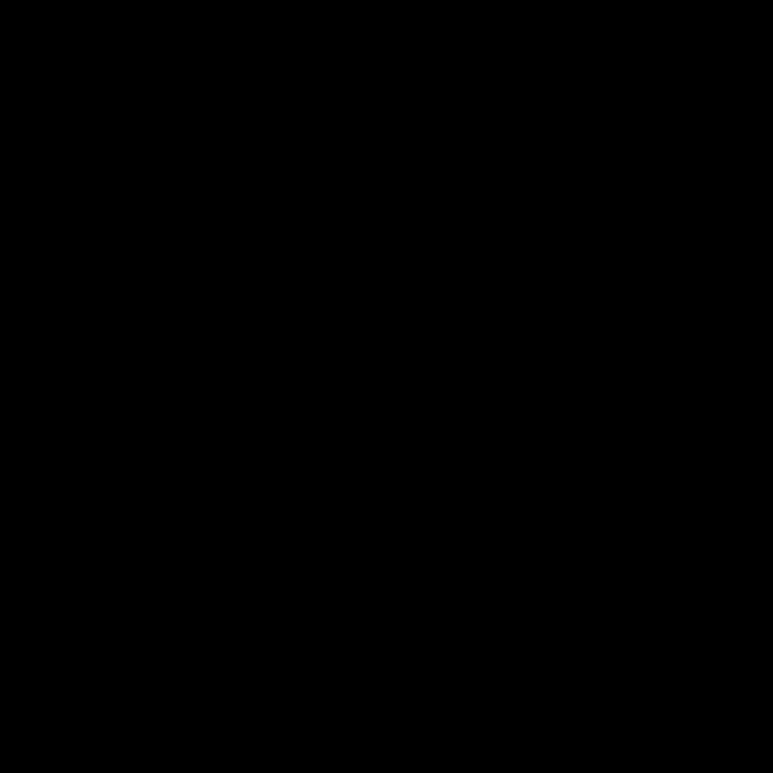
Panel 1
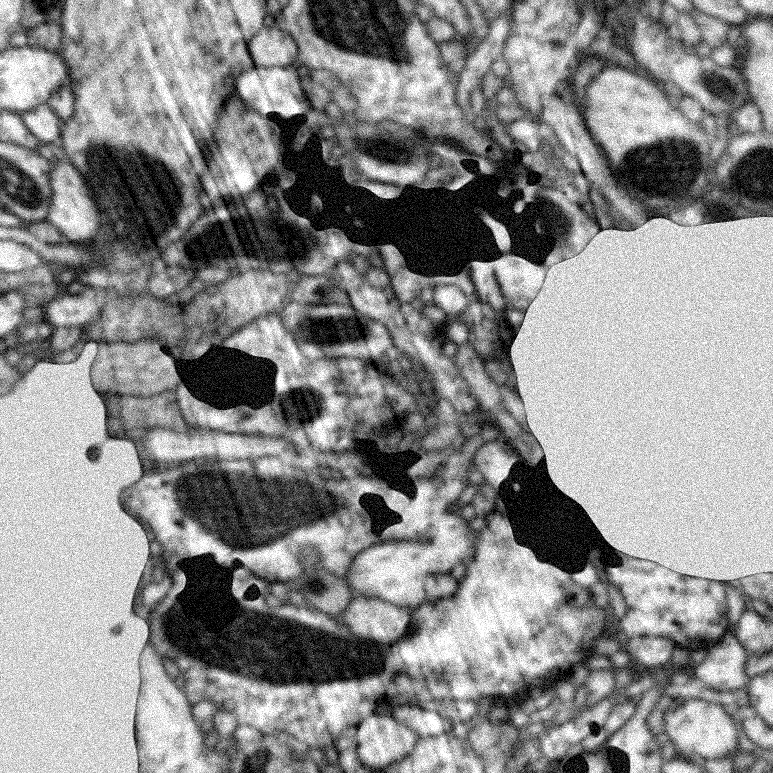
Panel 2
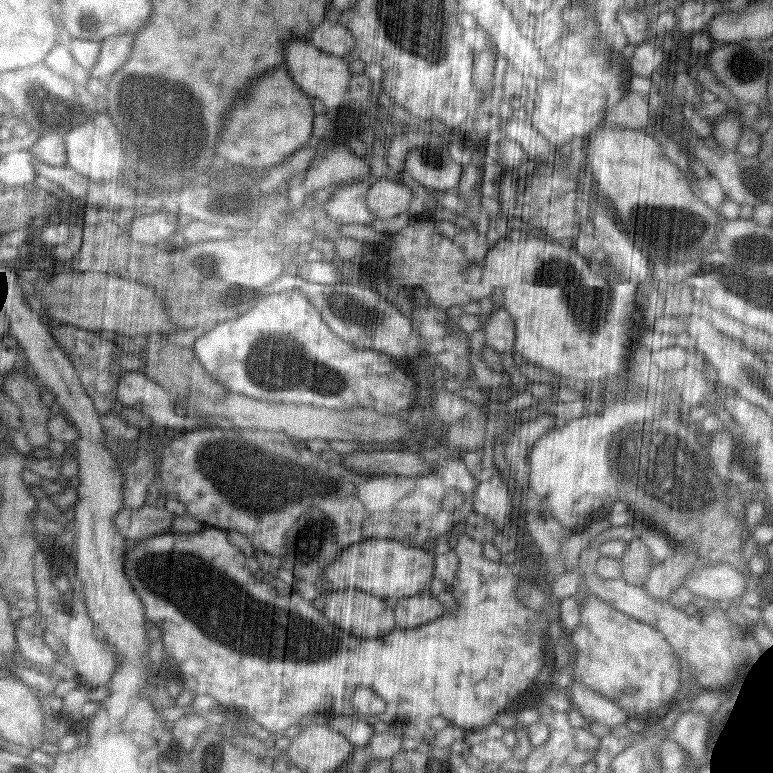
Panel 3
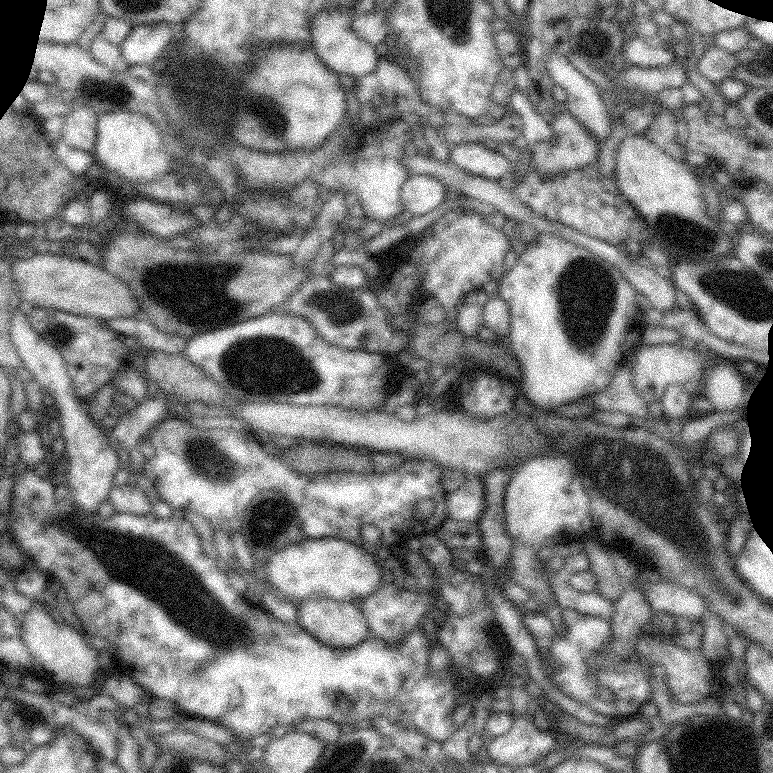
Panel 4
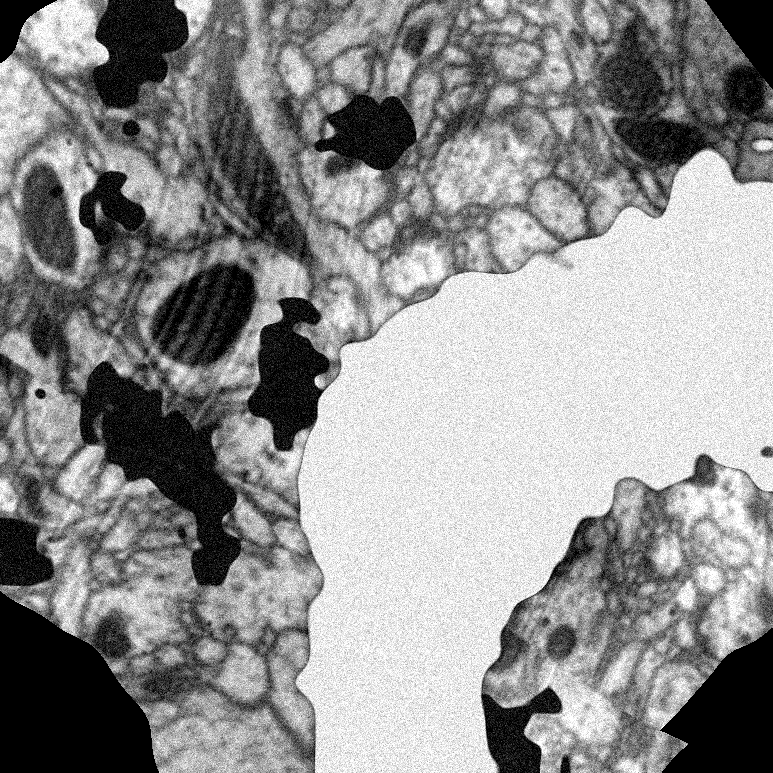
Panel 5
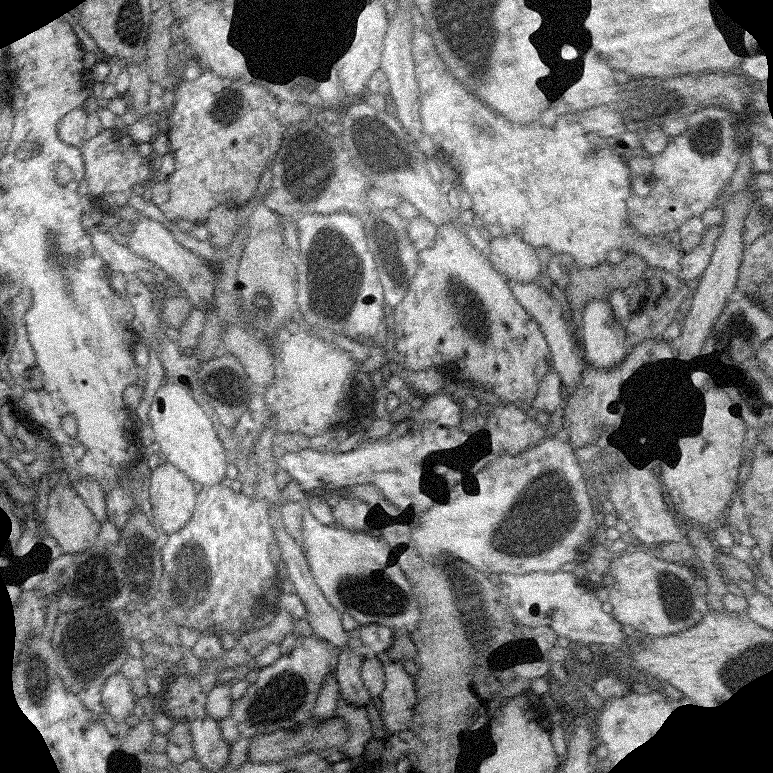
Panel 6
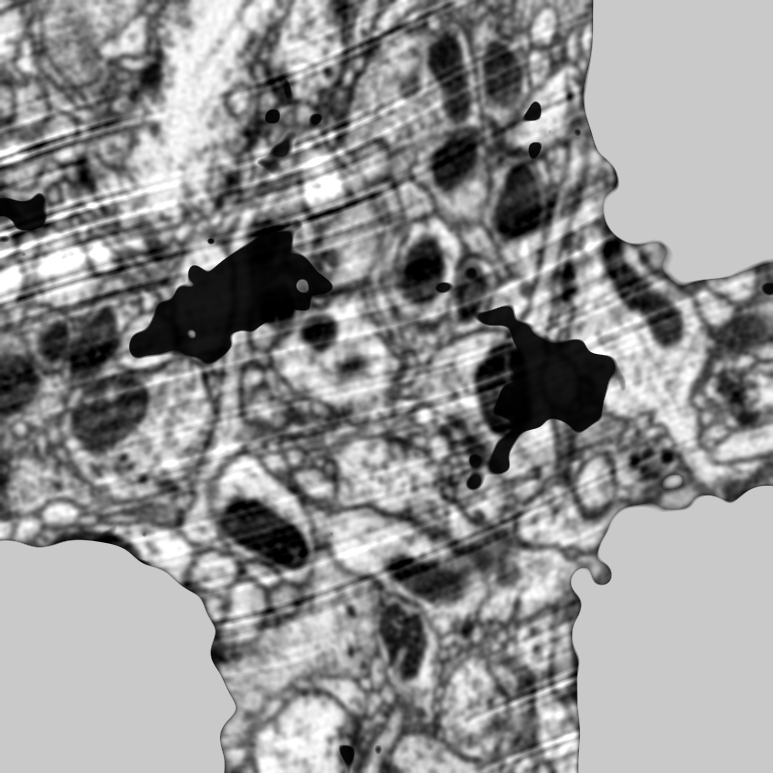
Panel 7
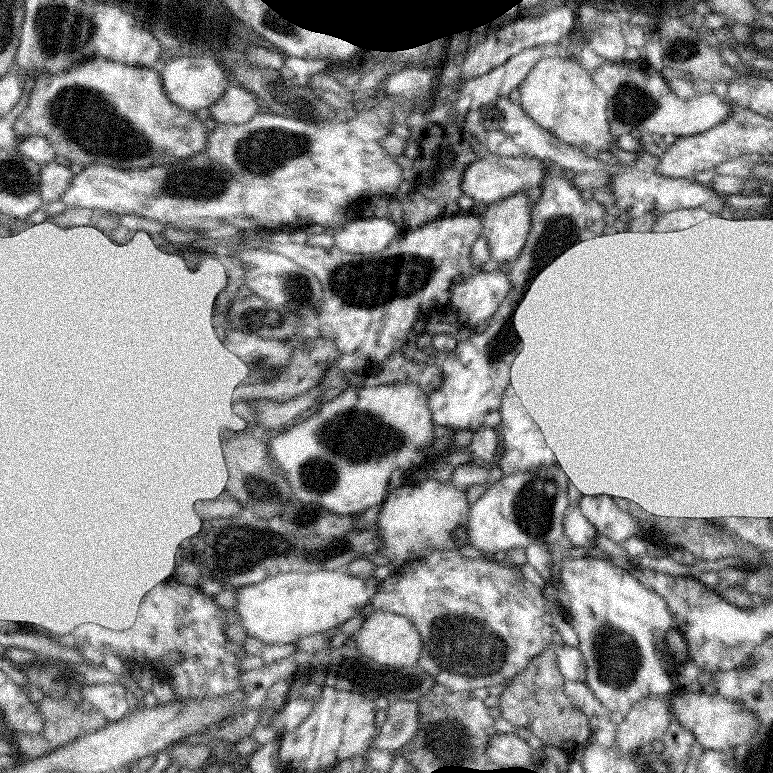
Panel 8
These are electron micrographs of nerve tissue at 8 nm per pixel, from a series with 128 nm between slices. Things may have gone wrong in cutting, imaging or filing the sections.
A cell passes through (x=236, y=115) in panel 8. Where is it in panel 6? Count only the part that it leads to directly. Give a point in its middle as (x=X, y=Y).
(x=605, y=121)

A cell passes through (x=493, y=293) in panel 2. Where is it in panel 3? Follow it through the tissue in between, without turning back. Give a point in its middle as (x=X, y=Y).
(x=500, y=331)

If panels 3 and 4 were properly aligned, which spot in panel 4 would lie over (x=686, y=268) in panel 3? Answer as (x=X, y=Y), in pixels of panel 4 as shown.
(x=710, y=278)

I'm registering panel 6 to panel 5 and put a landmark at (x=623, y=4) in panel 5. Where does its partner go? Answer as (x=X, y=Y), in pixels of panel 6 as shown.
(x=84, y=727)

